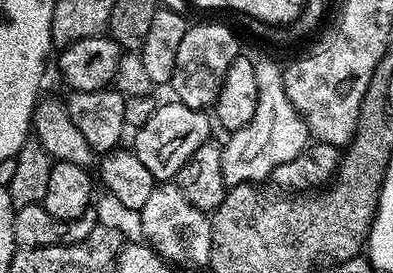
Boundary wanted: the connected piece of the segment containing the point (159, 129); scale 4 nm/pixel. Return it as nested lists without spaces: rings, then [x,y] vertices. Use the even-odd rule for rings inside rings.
[[[177,100],[169,101],[158,105],[156,112],[152,112],[152,116],[148,116],[148,120],[144,120],[144,124],[133,131],[134,155],[144,163],[148,172],[152,172],[156,180],[177,179],[180,168],[188,164],[192,152],[196,152],[196,148],[200,148],[212,138],[212,118],[205,109],[197,110]]]

